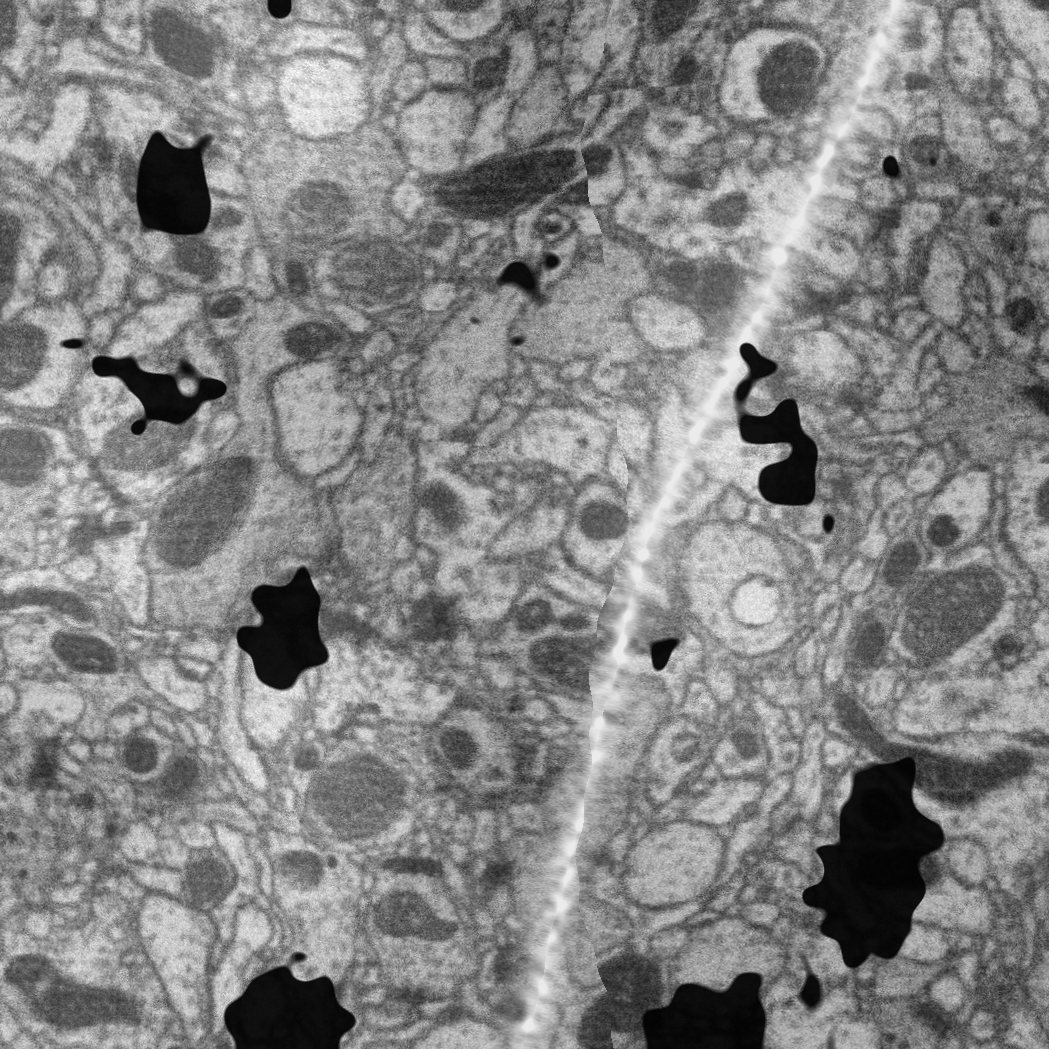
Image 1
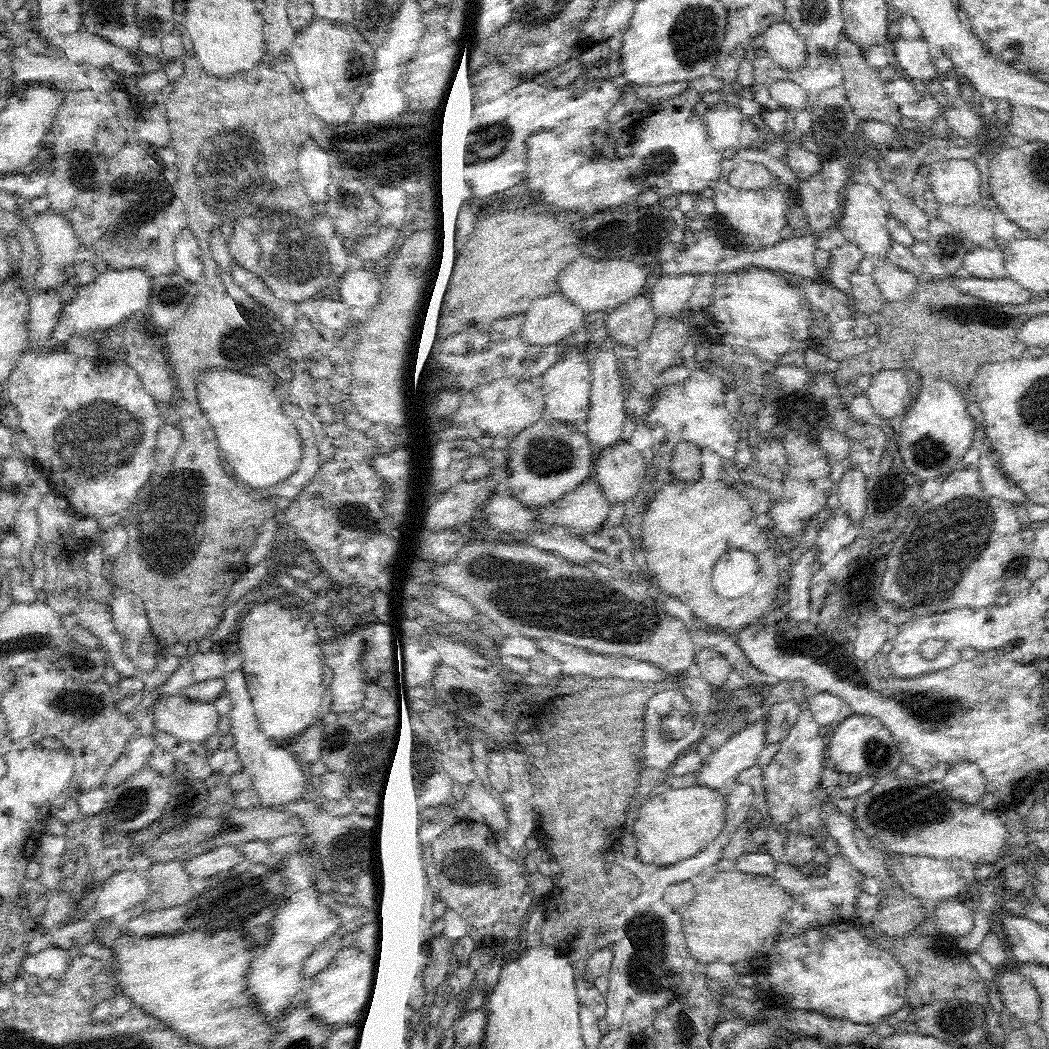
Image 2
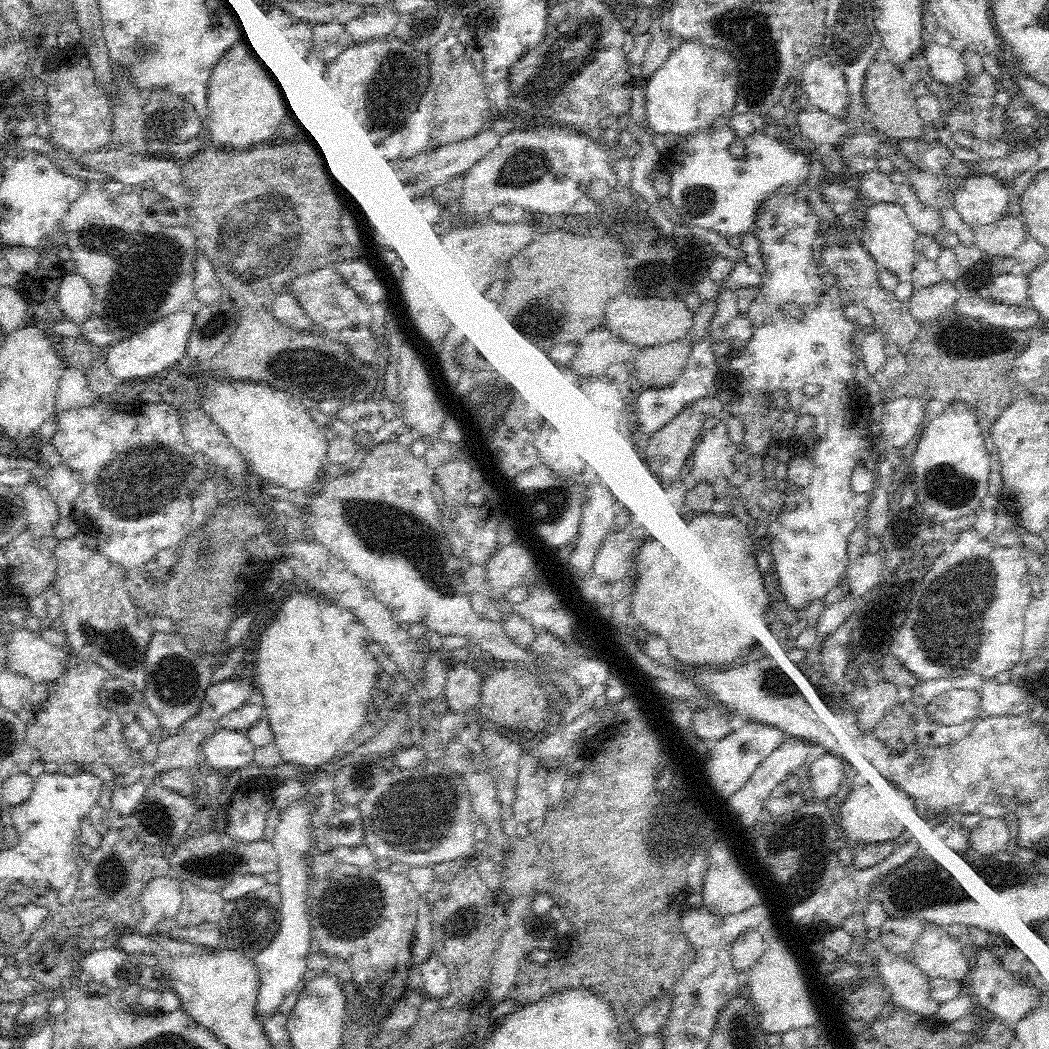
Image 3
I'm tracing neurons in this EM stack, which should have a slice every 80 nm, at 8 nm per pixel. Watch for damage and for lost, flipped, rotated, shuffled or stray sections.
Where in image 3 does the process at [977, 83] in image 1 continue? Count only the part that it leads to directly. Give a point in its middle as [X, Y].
[898, 8]

